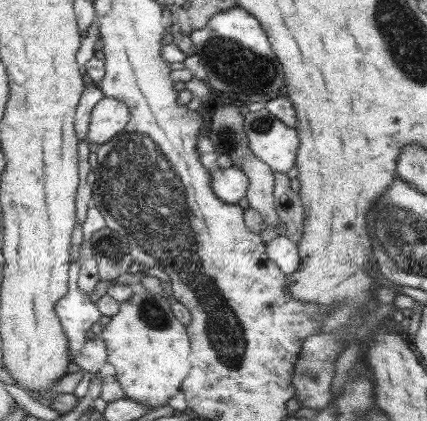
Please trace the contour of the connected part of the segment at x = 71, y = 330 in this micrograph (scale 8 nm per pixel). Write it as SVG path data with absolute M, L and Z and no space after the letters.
M78 261L71 262L69 271L69 287L67 294L54 306L59 323L67 336L67 356L69 362L75 360L81 344L84 342L84 333L99 320L101 312L97 304L89 300L89 296L78 288Z

